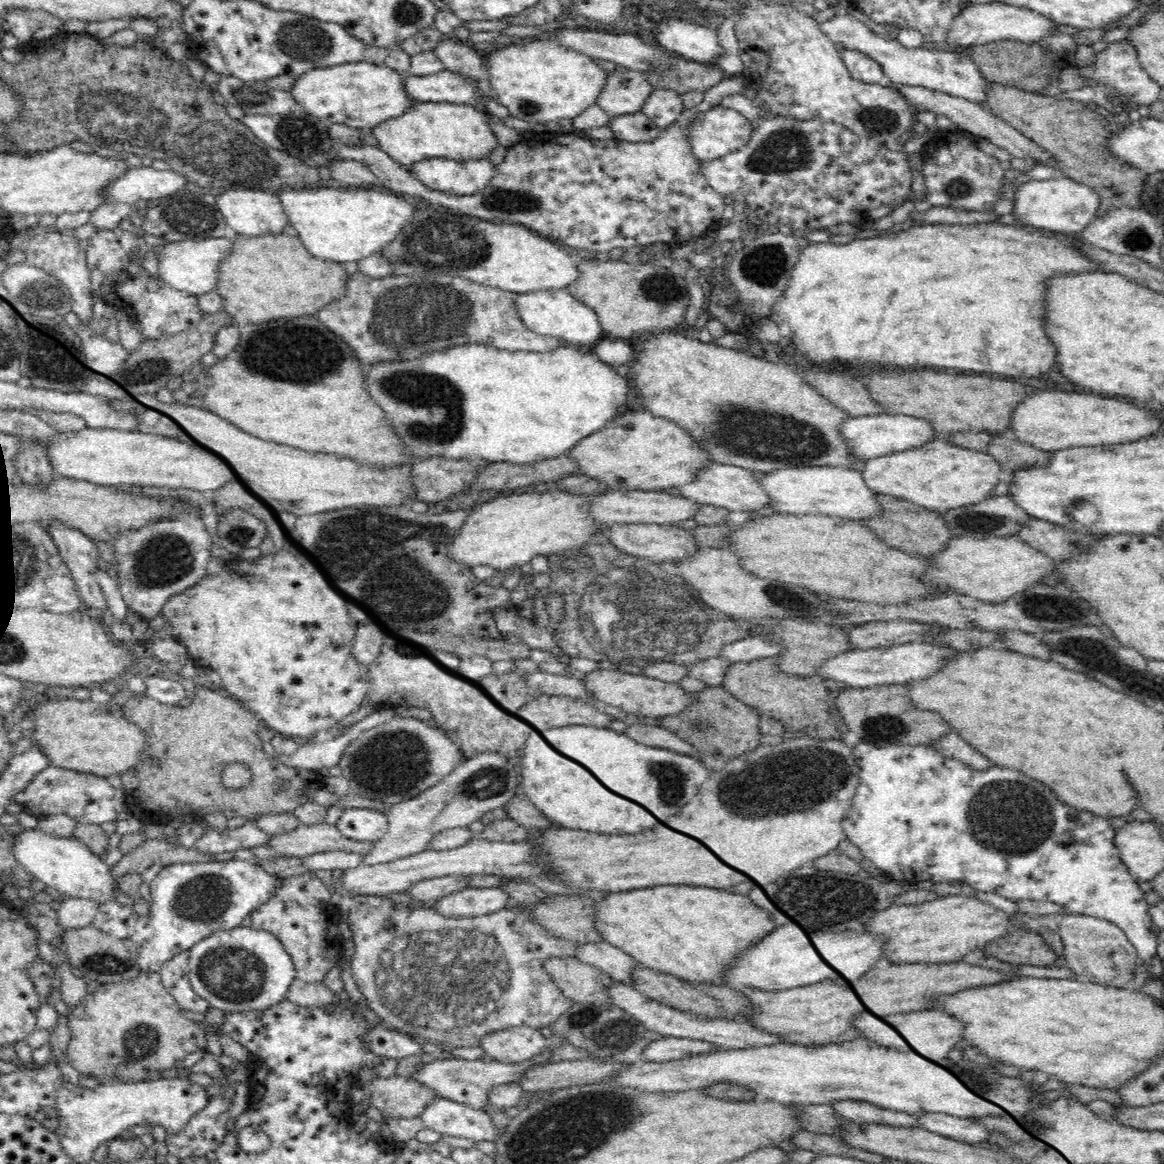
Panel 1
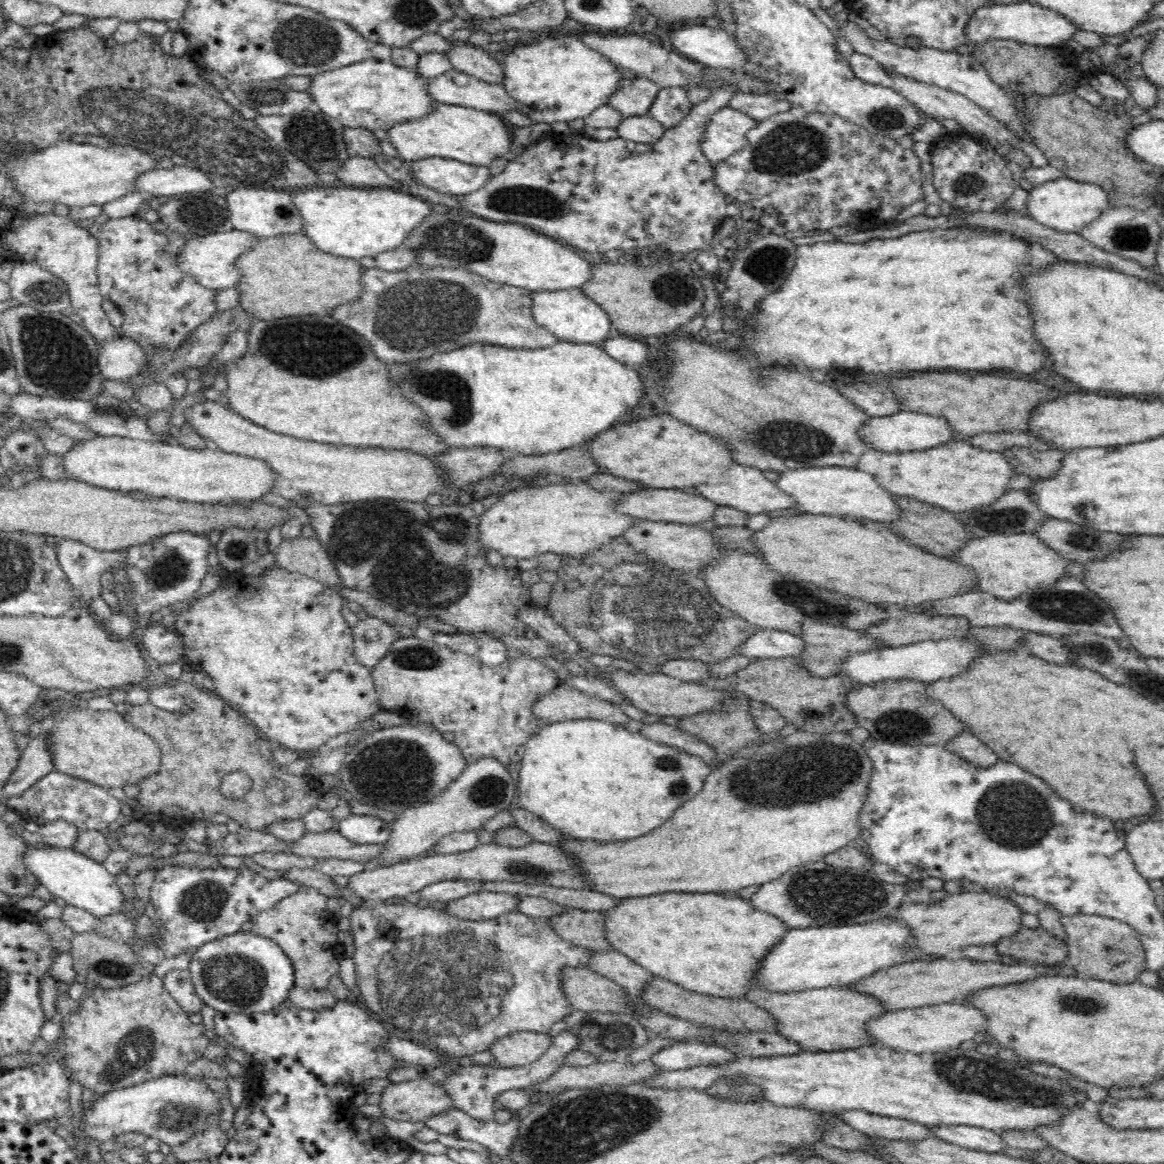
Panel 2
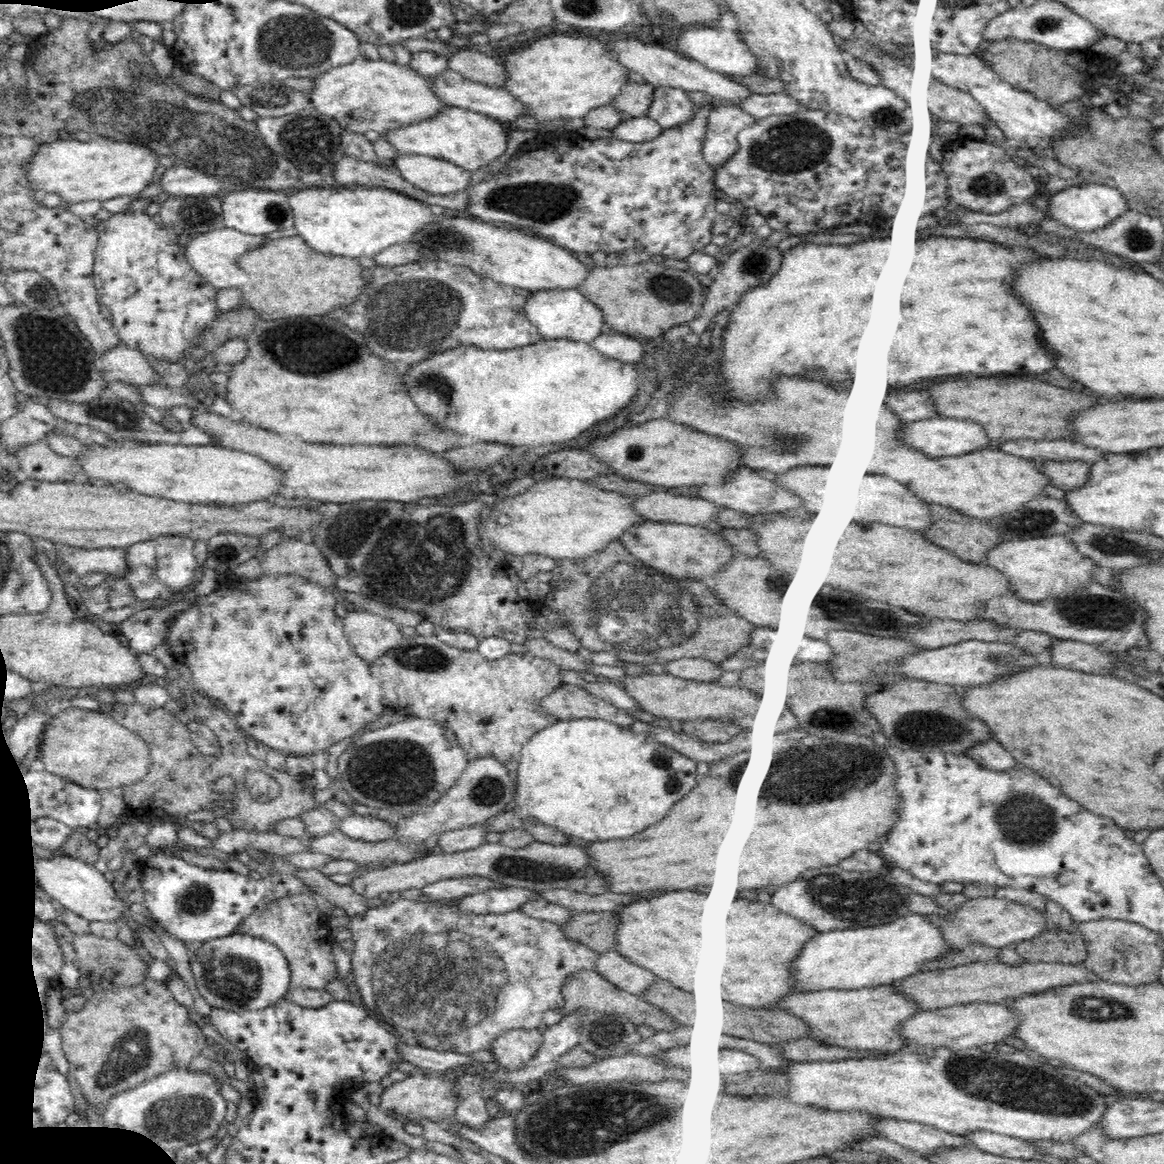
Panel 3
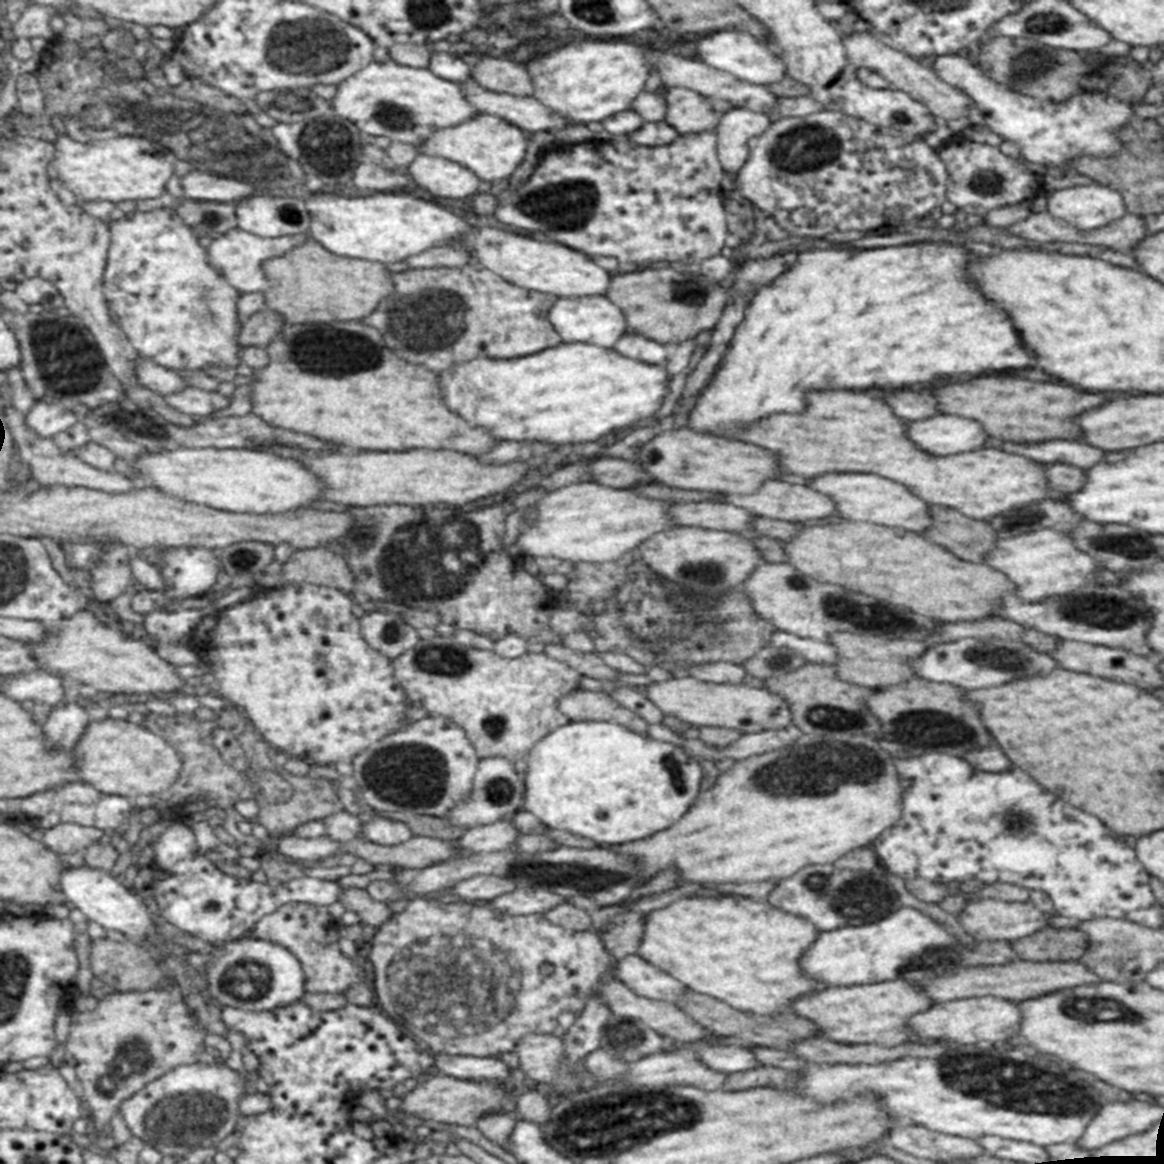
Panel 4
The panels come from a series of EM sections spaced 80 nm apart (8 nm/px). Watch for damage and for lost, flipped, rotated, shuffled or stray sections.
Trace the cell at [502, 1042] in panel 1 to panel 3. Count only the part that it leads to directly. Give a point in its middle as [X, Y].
[512, 1050]

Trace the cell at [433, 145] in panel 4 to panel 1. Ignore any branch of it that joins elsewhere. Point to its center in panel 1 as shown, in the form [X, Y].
[459, 132]

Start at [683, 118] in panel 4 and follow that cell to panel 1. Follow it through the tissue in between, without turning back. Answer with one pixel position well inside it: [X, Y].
[664, 107]

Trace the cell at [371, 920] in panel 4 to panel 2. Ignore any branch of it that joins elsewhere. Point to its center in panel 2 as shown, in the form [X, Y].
[328, 886]

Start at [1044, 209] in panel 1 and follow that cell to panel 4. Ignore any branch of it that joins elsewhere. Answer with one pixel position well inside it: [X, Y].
[1089, 207]

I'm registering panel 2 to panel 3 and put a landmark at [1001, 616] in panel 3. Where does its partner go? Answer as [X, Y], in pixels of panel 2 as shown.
[987, 613]

